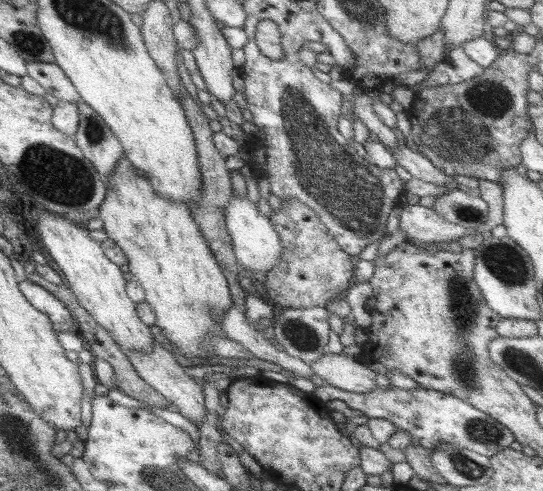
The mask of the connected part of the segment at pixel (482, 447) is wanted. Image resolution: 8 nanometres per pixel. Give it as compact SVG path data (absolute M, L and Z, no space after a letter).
M324 384L315 388L312 395L325 404L331 400L341 400L348 408L359 410L369 419L387 420L395 425L397 431L411 434L411 445L421 446L431 452L443 445L451 445L459 450L466 449L485 456L490 460L497 452L510 448L511 443L515 442L513 434L505 426L482 411L476 410L461 398L420 386L415 390L399 390L395 387L386 390L377 387L371 392L356 394Z

